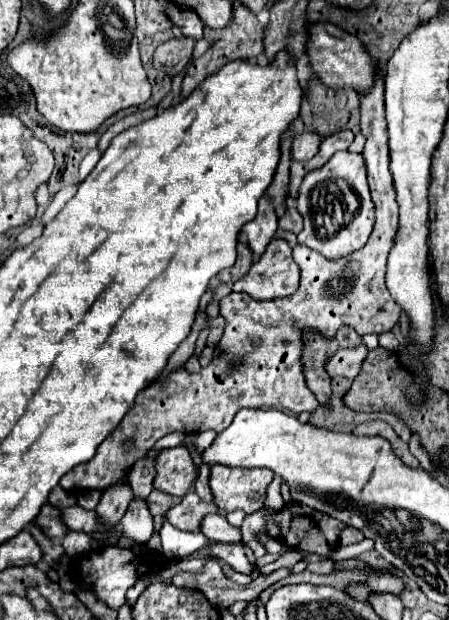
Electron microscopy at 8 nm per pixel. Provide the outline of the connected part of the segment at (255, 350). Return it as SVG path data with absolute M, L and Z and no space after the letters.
M377 74L377 82L373 86L373 90L361 94L361 134L367 138L365 148L363 148L363 158L367 164L367 180L369 180L369 188L371 188L371 200L375 204L375 226L373 232L367 240L367 244L361 250L351 252L349 256L337 258L337 260L329 260L325 256L321 256L319 252L305 248L303 244L297 244L293 248L295 252L295 262L299 264L301 269L299 290L293 296L287 298L277 298L277 300L253 300L249 294L245 292L231 292L229 296L225 296L221 300L221 310L223 316L229 320L233 312L233 324L229 324L229 328L225 334L229 334L229 344L225 342L225 348L217 346L213 352L213 360L209 362L207 368L203 368L197 374L187 372L185 366L177 366L173 372L169 372L167 380L155 380L153 384L149 384L145 390L141 390L137 394L137 400L133 404L133 408L125 414L125 418L121 420L121 424L107 436L107 440L101 442L101 446L97 448L97 454L93 456L93 460L73 468L71 472L67 472L61 478L61 486L65 490L75 492L75 488L79 490L87 490L87 488L99 488L105 490L109 486L113 486L117 480L121 480L125 476L125 472L129 472L129 468L135 464L135 460L143 458L153 444L163 438L169 432L203 432L203 430L225 430L233 416L241 410L241 408L263 408L263 406L277 406L277 408L287 408L295 414L301 412L313 412L319 402L317 396L307 388L305 382L305 372L303 372L303 348L305 348L305 330L313 330L321 336L325 336L327 340L335 340L339 328L343 326L351 326L355 328L355 332L359 336L363 334L383 334L389 332L397 320L399 320L399 304L391 298L387 286L385 286L385 264L387 264L387 256L389 250L393 246L393 236L397 232L397 202L395 202L395 188L393 188L393 176L389 170L389 146L387 146L387 124L385 124L385 108L383 108L383 74Z

